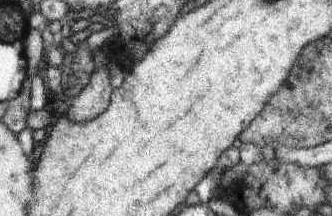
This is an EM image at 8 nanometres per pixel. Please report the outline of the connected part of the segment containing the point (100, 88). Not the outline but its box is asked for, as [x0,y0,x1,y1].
[66,64,113,123]

